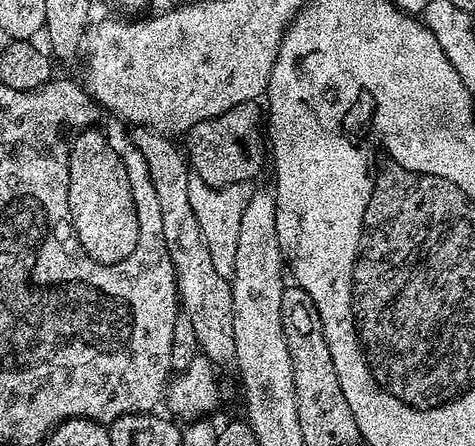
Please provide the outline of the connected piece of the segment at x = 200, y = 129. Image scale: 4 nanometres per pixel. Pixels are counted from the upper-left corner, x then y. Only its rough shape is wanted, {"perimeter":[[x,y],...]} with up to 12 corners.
{"perimeter":[[256,101],[196,123],[185,153],[212,188],[252,181],[267,152]]}

